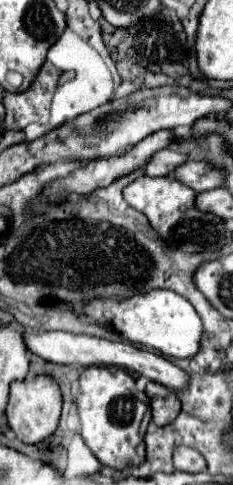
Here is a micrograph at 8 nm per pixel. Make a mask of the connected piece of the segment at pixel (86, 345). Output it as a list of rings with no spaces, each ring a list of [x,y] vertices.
[[[23,332],[23,342],[27,352],[55,364],[75,364],[75,366],[119,366],[137,372],[139,376],[147,376],[153,382],[165,384],[167,388],[181,390],[181,386],[187,384],[185,372],[181,372],[177,366],[173,366],[167,358],[141,350],[129,342],[119,342],[119,340],[103,340],[95,336],[85,336],[85,334],[69,334],[69,332],[43,332],[43,334],[33,334],[33,332]]]

